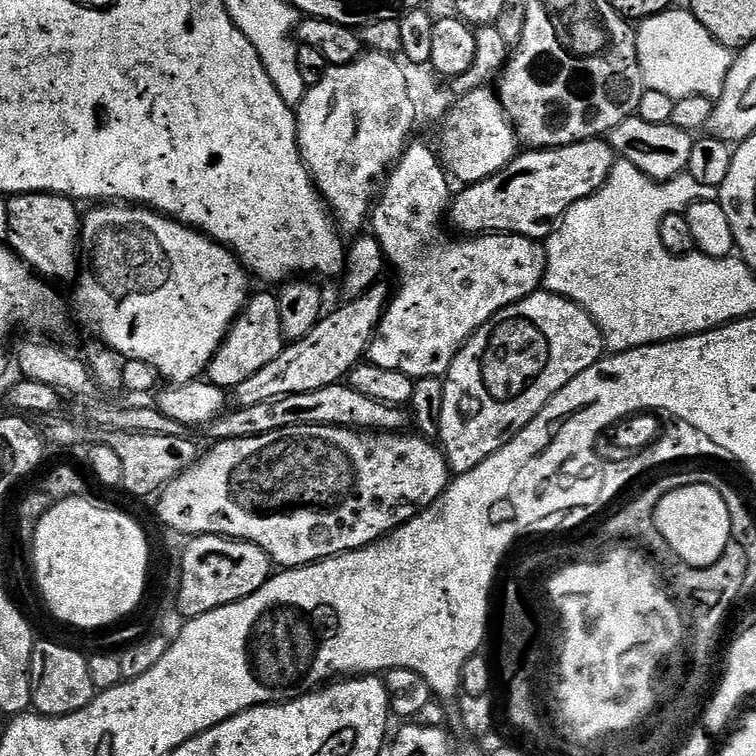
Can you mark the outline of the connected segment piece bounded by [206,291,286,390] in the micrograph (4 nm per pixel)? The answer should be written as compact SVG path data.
M270 291L255 296L256 293L241 307L239 315L233 319L224 339L217 343L215 354L206 365L206 379L214 386L225 390L236 388L241 382L246 382L246 378L254 378L262 366L274 362L274 358L278 358L286 347L275 295Z

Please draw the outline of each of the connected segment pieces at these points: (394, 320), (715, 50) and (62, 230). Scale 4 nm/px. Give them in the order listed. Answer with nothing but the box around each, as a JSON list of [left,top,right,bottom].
[[366,143,542,382],[635,10,730,100],[7,192,82,281]]

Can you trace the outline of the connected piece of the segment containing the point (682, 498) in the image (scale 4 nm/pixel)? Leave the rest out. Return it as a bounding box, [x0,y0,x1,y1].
[656,482,733,568]

